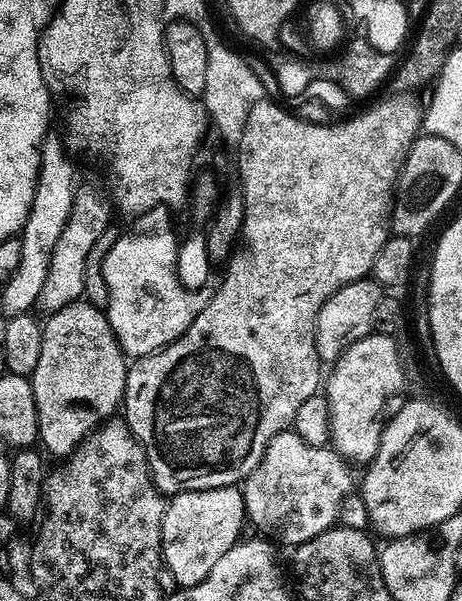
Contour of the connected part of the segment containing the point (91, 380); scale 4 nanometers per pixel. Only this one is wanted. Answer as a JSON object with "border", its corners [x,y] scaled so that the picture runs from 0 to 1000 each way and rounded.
{"border":[[[175,498],[134,511],[121,521],[102,522],[100,532],[91,541],[91,584],[82,611],[74,611],[65,632],[74,644],[74,671],[82,677],[84,739],[95,739],[126,759],[121,762],[134,764],[201,714],[240,696],[249,681],[253,686],[262,679],[279,602],[238,544],[232,519],[219,509],[197,507],[188,498]]]}

